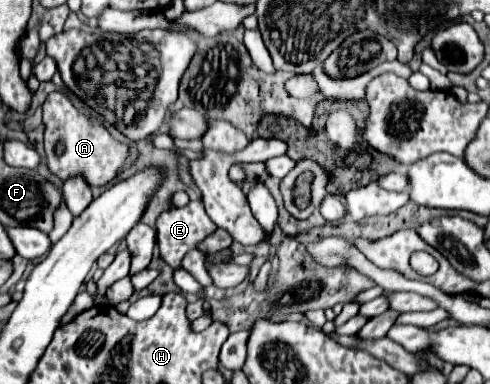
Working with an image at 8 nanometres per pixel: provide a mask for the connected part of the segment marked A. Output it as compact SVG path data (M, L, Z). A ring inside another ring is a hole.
M62 92L48 94L42 110L44 110L44 126L46 126L44 130L46 162L56 176L66 180L70 174L84 174L90 186L102 186L108 184L112 178L116 178L120 166L124 164L124 158L128 156L128 146L116 142L100 120L86 118L84 114L80 114ZM58 142L64 144L64 152L60 156L54 152Z

